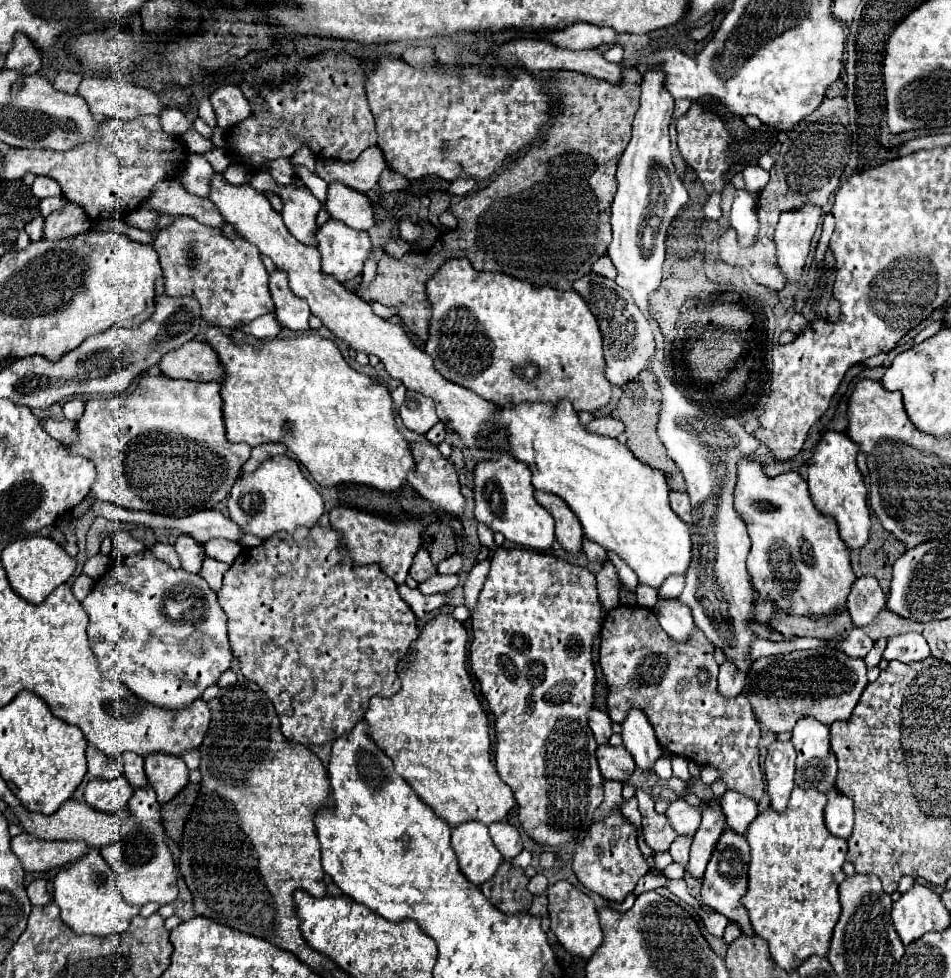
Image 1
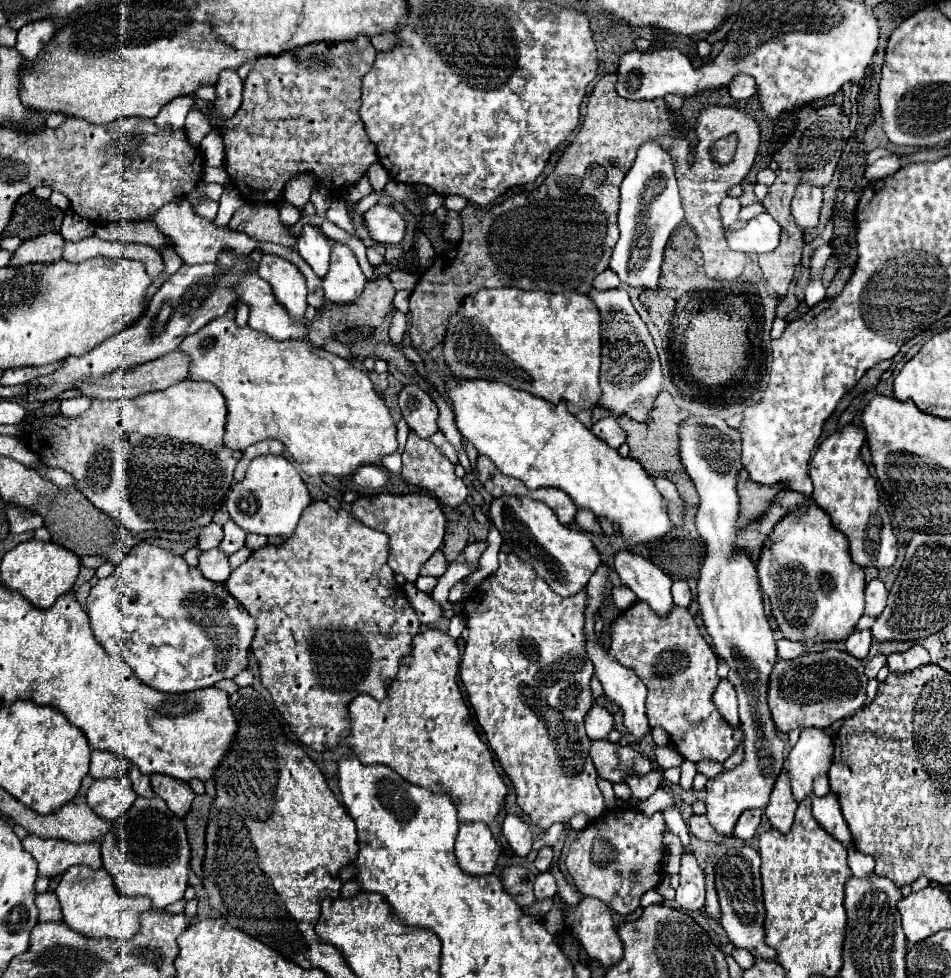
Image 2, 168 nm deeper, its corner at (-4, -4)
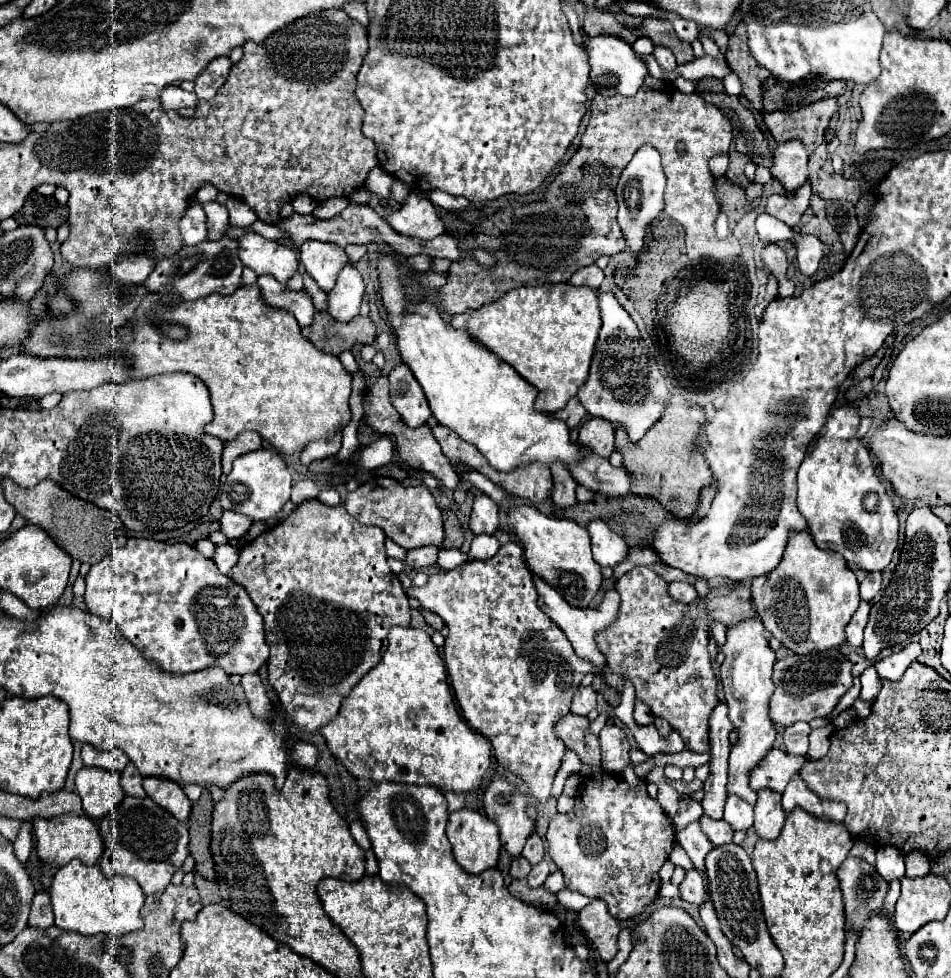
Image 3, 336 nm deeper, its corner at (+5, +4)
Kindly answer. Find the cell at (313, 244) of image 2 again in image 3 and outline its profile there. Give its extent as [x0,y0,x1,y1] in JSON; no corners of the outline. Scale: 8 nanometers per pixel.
[301,240,351,292]

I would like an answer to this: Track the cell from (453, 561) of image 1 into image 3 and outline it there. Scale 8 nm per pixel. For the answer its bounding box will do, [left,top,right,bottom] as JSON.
[471,494,499,534]

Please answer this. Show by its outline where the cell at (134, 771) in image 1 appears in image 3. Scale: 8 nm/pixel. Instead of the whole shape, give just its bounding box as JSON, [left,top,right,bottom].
[121,762,145,798]

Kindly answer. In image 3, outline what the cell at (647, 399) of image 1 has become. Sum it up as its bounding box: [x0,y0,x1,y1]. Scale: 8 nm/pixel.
[615,406,713,518]

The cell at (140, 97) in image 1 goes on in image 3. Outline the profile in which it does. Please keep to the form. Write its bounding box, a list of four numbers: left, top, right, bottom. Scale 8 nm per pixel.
[161,86,199,110]

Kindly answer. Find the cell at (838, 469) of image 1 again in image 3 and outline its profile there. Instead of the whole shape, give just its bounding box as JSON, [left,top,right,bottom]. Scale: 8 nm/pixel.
[797,404,899,570]

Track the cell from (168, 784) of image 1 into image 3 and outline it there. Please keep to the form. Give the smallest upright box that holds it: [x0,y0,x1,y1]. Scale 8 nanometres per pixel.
[143,776,191,822]

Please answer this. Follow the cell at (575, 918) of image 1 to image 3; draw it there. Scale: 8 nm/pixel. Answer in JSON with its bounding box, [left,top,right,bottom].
[579,900,621,962]

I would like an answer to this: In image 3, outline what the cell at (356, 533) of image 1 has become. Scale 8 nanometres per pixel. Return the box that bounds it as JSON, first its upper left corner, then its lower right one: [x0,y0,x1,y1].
[345,478,443,550]

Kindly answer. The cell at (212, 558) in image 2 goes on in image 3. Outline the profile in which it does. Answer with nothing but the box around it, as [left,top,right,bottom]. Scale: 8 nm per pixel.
[213,544,239,574]

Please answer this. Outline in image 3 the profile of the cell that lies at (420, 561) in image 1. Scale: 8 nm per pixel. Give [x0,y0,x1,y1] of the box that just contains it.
[405,546,439,568]

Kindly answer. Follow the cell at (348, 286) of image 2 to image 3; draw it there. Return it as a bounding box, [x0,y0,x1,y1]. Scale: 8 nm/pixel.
[329,266,363,322]

